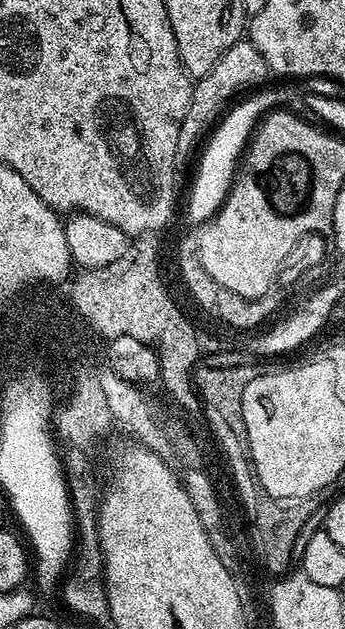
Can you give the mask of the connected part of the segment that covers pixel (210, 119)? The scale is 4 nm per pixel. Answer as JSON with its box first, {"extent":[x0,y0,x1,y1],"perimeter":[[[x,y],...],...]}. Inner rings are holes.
{"extent":[176,38,270,162],"perimeter":[[[243,38],[236,41],[232,46],[228,46],[228,50],[224,50],[220,62],[216,62],[216,66],[212,66],[212,70],[208,70],[208,74],[197,77],[193,81],[194,89],[188,106],[188,114],[184,114],[184,122],[180,126],[180,138],[176,146],[178,161],[185,162],[193,154],[198,139],[200,139],[199,144],[203,139],[202,131],[205,128],[205,132],[213,129],[219,123],[220,117],[227,111],[231,101],[265,85],[262,83],[265,82],[266,76],[269,77],[270,75],[268,62],[264,62],[264,56],[260,54],[260,50],[256,50],[256,46],[249,38]]]}

